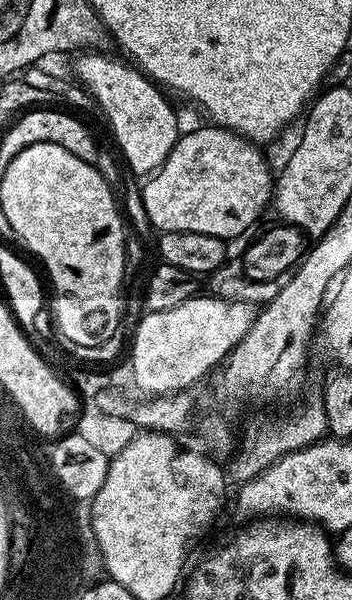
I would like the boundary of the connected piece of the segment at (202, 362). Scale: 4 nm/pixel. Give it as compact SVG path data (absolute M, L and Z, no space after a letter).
M197 293L174 309L144 313L132 339L133 385L144 397L187 392L207 371L215 372L223 364L257 317L253 304L226 301L211 293Z

